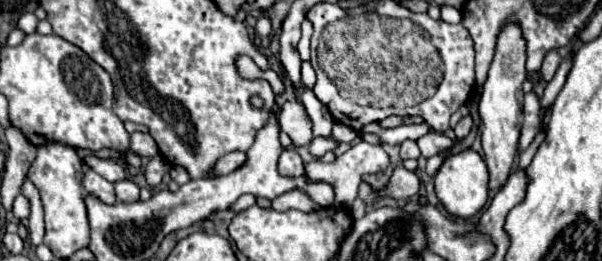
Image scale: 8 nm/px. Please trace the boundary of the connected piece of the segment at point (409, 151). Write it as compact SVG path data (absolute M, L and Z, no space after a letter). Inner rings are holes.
M403 141L401 143L401 159L419 159L419 147L415 141Z

